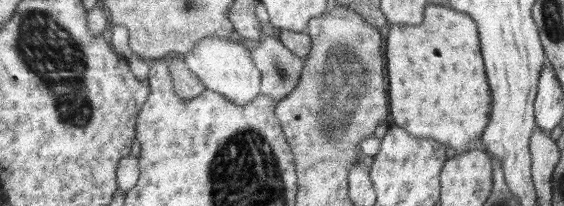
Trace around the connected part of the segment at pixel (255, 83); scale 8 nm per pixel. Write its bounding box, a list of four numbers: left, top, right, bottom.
[183,36,261,105]

